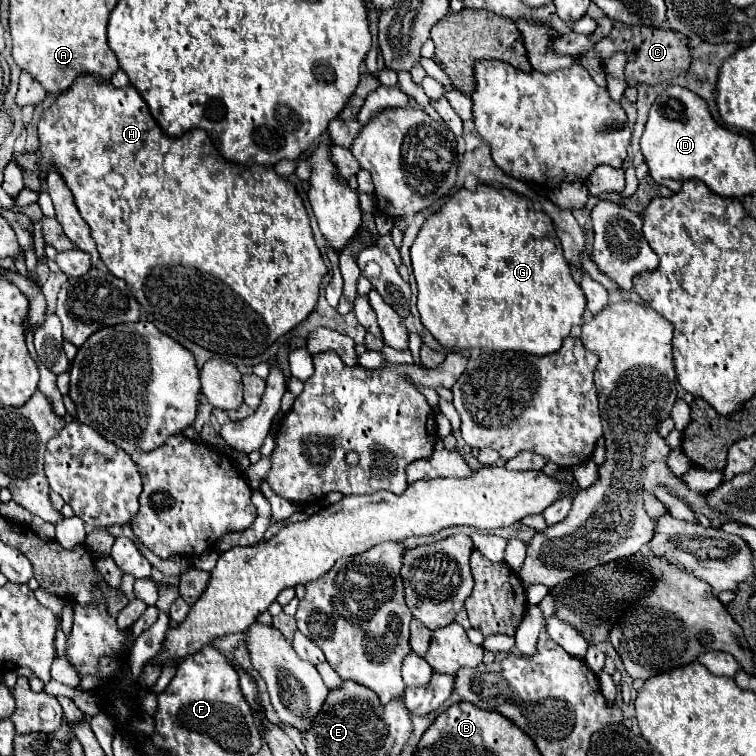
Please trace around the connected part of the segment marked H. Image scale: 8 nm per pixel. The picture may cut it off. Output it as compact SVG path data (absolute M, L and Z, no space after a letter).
M79 76L73 86L69 86L63 94L55 98L55 102L41 114L37 124L39 128L39 174L47 176L51 168L55 168L65 180L67 188L73 192L75 204L83 216L83 220L91 226L91 236L97 242L97 250L101 260L109 268L109 272L121 280L125 280L129 292L137 298L141 308L157 322L171 326L187 340L199 344L205 350L215 354L231 354L231 356L259 356L269 348L277 338L291 332L297 324L301 324L317 306L319 286L327 268L323 264L321 252L315 246L315 238L309 226L309 216L305 212L303 200L299 198L295 186L281 178L273 168L265 168L261 164L237 164L229 162L221 156L221 152L211 144L211 138L205 130L189 130L179 138L171 138L163 134L163 130L153 120L145 100L133 86L115 88L109 82L101 82L93 76Z

